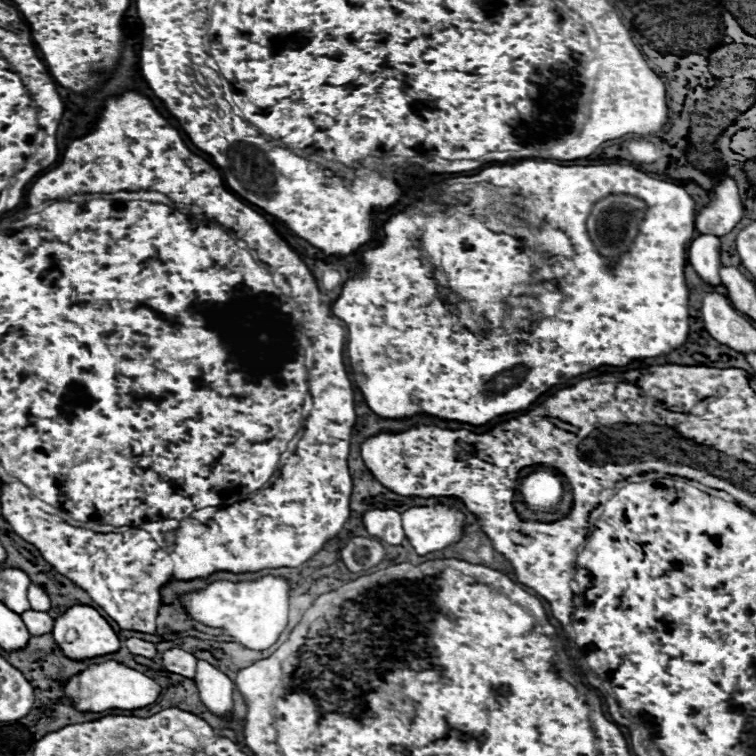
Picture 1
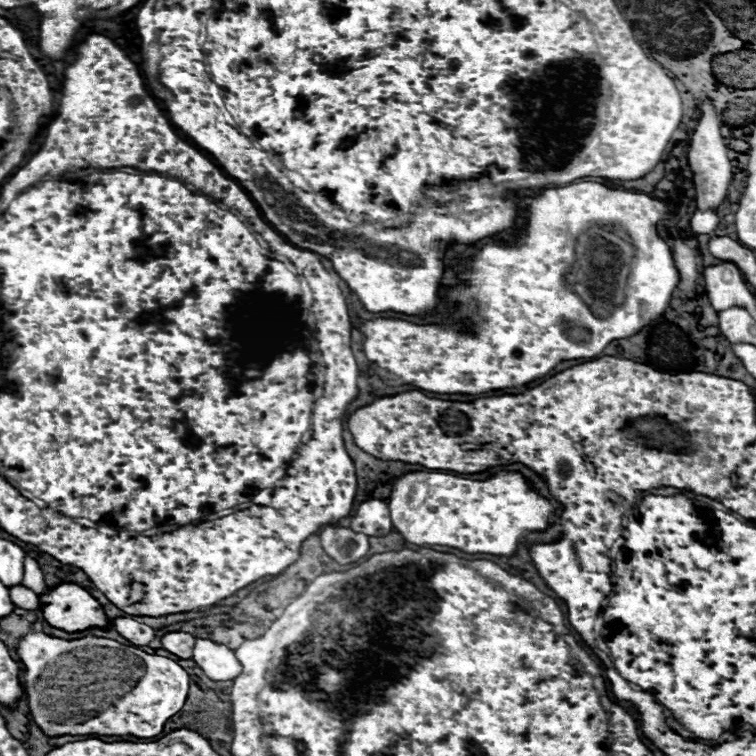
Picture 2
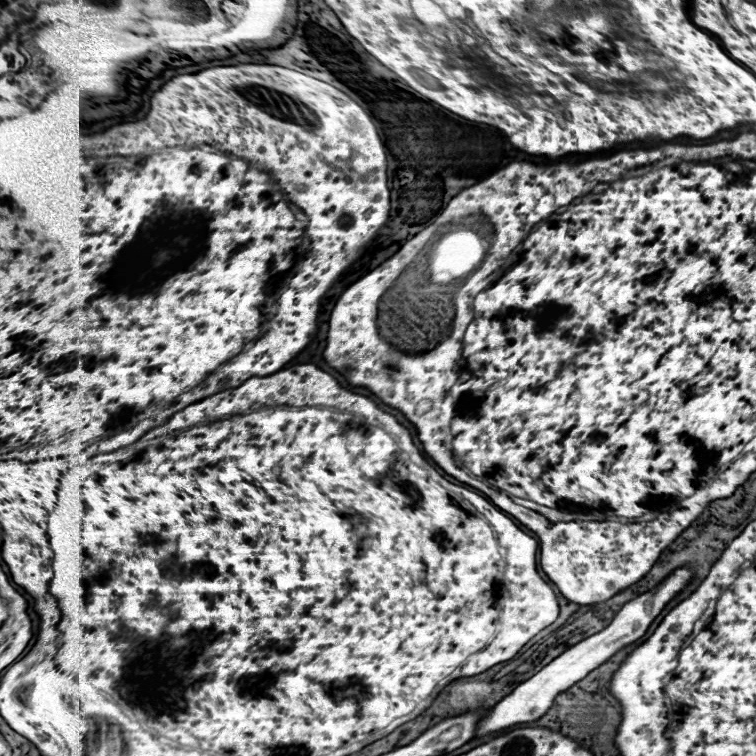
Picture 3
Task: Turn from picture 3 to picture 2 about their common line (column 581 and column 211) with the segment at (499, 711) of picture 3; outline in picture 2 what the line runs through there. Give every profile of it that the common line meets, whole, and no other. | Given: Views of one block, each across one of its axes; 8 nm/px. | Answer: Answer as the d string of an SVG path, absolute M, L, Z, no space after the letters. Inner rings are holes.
M196 640L192 658L198 664L198 668L202 668L204 674L216 682L234 680L242 672L242 666L236 660L234 650L212 640Z

